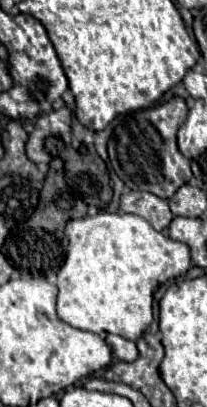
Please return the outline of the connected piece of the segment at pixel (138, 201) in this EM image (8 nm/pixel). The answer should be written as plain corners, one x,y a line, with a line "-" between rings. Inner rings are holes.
131,191
127,195
121,195
119,211
143,217
157,231
163,231
173,219
173,213
171,213
167,201
159,199
153,193
145,193
145,191

